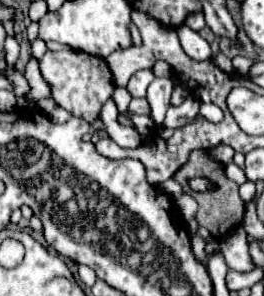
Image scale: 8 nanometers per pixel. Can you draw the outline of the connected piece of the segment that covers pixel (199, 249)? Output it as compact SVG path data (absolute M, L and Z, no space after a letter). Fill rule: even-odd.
M201 226L199 227L197 235L191 239L191 245L195 256L201 261L202 264L204 264L207 260L205 243L210 233L205 228L201 228Z

